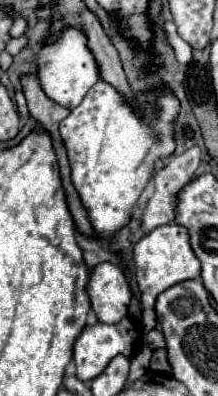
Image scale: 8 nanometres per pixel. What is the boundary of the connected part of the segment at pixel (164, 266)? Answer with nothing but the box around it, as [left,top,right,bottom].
[133,224,201,334]

